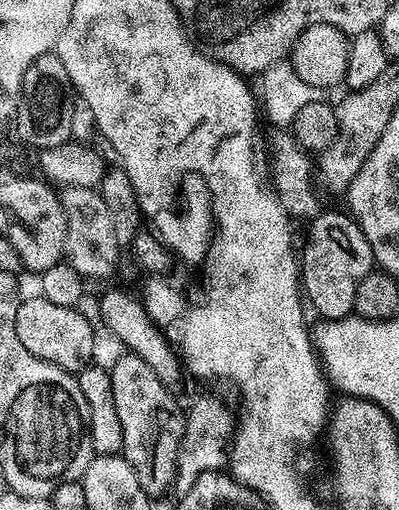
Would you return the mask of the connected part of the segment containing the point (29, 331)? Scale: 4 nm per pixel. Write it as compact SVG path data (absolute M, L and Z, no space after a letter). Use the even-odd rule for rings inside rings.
M43 297L25 298L18 309L16 328L18 341L42 361L50 361L64 371L78 373L93 362L92 354L96 351L96 335L92 332L93 321L83 317L83 310L66 305L54 305Z

